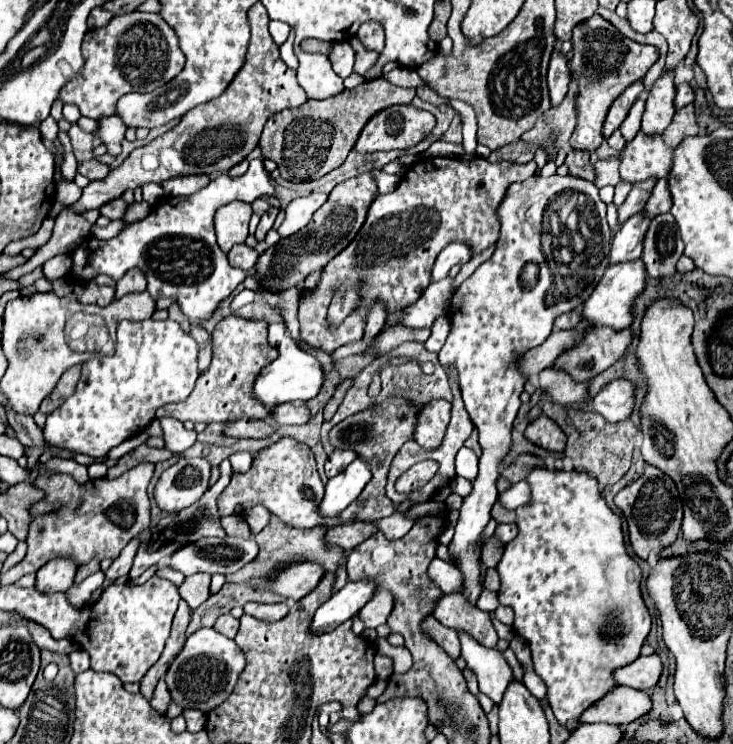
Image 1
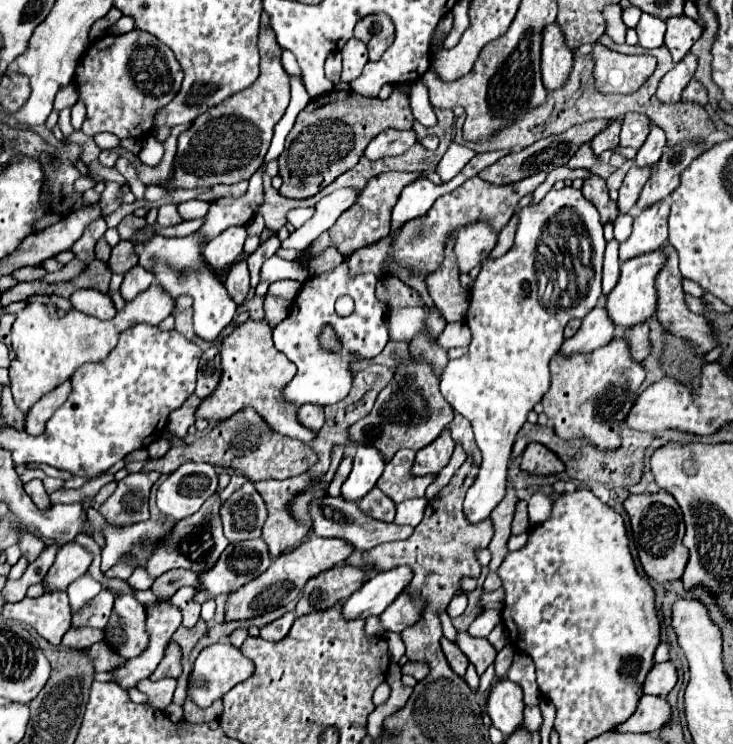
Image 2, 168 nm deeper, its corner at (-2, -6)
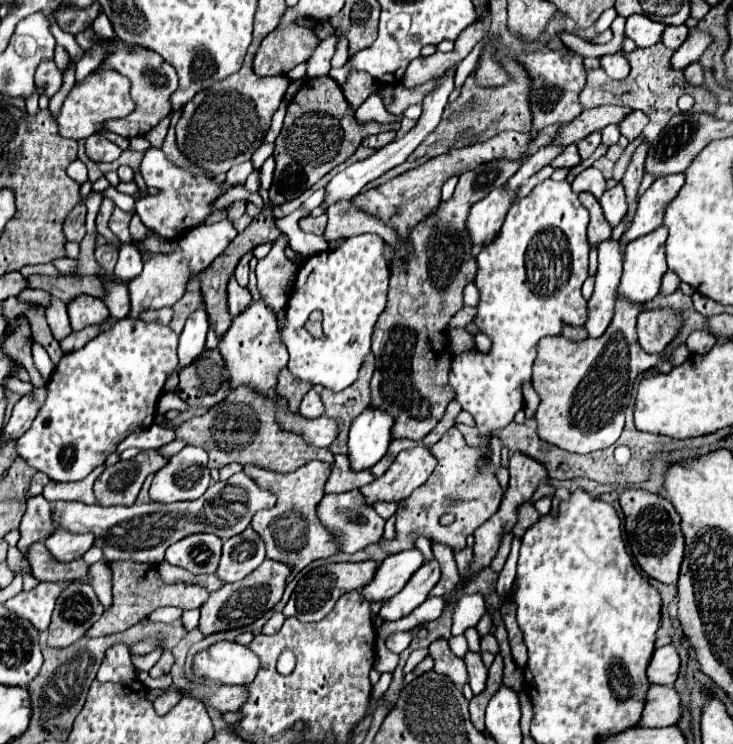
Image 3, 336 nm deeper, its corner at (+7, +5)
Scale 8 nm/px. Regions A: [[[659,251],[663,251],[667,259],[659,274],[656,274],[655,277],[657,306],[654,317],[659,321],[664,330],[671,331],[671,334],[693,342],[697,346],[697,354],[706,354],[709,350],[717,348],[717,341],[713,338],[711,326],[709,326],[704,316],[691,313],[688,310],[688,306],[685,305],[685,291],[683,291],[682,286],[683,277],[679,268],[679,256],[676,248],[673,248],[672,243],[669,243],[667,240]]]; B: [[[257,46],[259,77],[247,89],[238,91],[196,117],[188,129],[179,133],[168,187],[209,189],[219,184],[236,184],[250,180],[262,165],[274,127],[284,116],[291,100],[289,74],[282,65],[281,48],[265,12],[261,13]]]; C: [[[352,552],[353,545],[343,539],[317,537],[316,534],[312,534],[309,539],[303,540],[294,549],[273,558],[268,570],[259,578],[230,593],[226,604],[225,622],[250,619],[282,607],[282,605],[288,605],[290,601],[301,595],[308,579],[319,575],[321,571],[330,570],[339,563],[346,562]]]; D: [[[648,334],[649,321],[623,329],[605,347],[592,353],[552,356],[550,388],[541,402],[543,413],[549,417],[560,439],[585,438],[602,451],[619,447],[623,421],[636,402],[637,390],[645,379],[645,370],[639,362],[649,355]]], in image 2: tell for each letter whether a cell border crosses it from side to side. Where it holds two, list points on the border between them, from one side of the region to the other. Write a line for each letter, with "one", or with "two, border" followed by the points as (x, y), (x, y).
A: one
B: one
C: one
D: two, border (622, 332), (630, 355), (638, 362)

